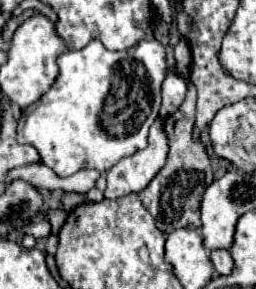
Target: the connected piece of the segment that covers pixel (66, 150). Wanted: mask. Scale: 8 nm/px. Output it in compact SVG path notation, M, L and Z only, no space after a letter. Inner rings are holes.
M99 40L89 42L81 50L69 50L57 58L59 76L53 86L19 118L17 142L37 148L41 162L57 172L57 176L71 176L83 168L107 172L121 158L135 154L147 146L147 132L159 114L161 84L167 74L165 48L161 42L141 40L127 50L111 52Z

